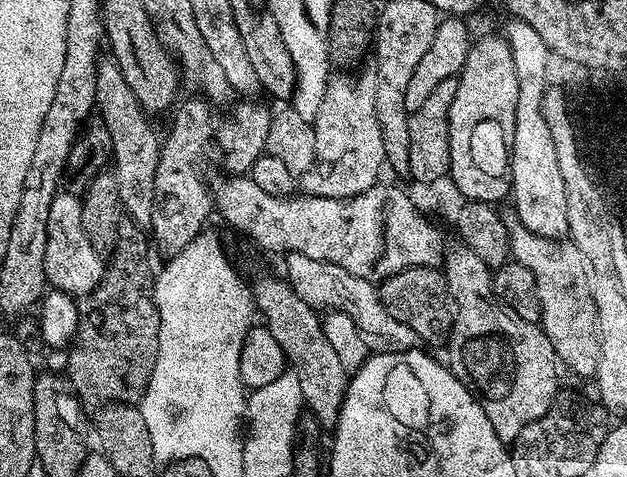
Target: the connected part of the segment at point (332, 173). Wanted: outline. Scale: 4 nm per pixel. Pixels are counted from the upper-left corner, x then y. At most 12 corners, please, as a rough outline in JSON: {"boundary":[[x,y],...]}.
{"boundary":[[375,72],[332,75],[311,114],[310,197],[381,180]]}

